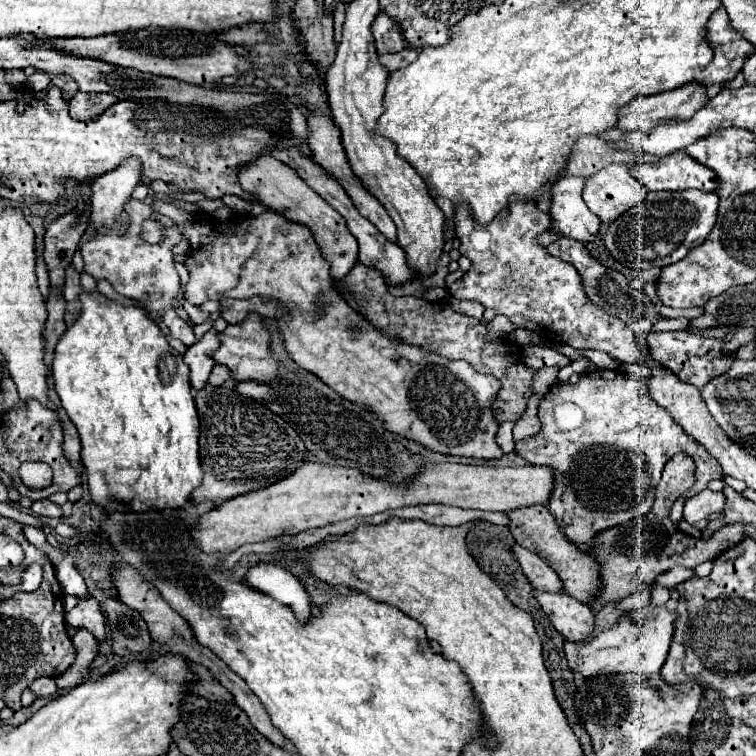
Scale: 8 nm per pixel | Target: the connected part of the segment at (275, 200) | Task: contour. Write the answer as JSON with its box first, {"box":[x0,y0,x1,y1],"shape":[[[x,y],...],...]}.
{"box":[237,155,359,283],"shape":[[[259,155],[253,163],[247,163],[245,167],[241,167],[237,171],[237,177],[239,177],[243,191],[257,197],[259,203],[263,203],[265,207],[283,215],[287,221],[309,227],[313,237],[317,239],[319,249],[323,251],[323,257],[331,265],[333,281],[335,283],[345,281],[347,273],[351,271],[351,267],[355,265],[357,255],[359,255],[357,239],[347,229],[345,219],[329,203],[325,203],[325,199],[321,199],[321,195],[317,195],[291,167],[287,167],[285,163],[281,163],[279,159],[275,159],[271,155]]]}

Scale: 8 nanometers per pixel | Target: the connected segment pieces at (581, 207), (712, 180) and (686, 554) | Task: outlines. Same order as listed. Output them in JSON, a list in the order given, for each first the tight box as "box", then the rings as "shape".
[{"box":[551,175,599,241],"shape":[[[565,175],[553,185],[551,231],[577,241],[593,241],[599,231],[599,217],[585,207],[581,191],[587,177]]]},{"box":[631,151,719,191],"shape":[[[675,151],[673,155],[667,155],[657,163],[637,163],[635,167],[631,167],[631,175],[647,191],[715,191],[719,187],[713,169],[691,159],[689,155],[685,155],[685,151]]]},{"box":[591,453,747,611],"shape":[[[677,453],[665,465],[663,479],[657,487],[655,503],[647,515],[627,521],[623,525],[609,527],[593,537],[591,557],[595,557],[595,561],[599,563],[599,569],[601,569],[601,587],[599,587],[601,593],[591,601],[593,611],[599,611],[607,603],[619,601],[623,597],[629,597],[629,595],[649,587],[657,575],[669,571],[671,567],[681,565],[681,567],[693,569],[699,563],[713,561],[721,553],[725,553],[727,549],[733,549],[747,537],[743,533],[745,523],[725,525],[725,527],[721,527],[721,531],[713,533],[709,539],[703,539],[703,537],[697,539],[697,537],[691,537],[691,535],[679,531],[677,525],[673,525],[669,519],[669,509],[675,503],[675,499],[685,493],[685,483],[679,479],[679,475],[673,475],[673,473],[689,473],[689,487],[691,487],[695,481],[695,467],[693,467],[691,457],[685,453]]]}]

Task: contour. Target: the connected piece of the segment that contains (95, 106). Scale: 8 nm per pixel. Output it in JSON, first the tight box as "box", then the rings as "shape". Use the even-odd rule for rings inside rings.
{"box":[69,91,119,121],"shape":[[[79,91],[69,101],[69,113],[77,121],[93,121],[97,115],[105,113],[117,101],[119,99],[109,93],[83,93],[83,91]]]}

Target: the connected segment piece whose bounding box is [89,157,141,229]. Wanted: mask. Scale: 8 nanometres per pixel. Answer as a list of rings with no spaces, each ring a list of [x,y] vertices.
[[[129,157],[121,161],[113,171],[99,175],[93,183],[91,193],[91,217],[93,227],[101,227],[101,223],[113,223],[121,213],[125,199],[131,197],[133,189],[141,183],[141,161]]]

